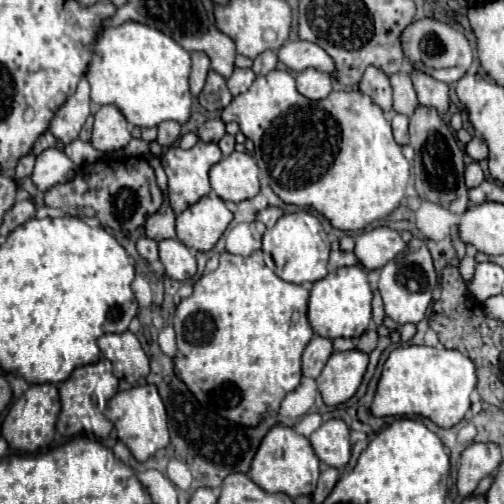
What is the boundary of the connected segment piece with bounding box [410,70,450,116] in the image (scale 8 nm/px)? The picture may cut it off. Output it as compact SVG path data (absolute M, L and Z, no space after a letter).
M416 70L410 72L410 78L412 78L414 90L418 94L418 104L428 106L428 108L436 108L436 112L440 112L440 116L444 116L450 108L450 98L448 98L450 88L448 88L448 84L444 84L440 80L434 80L432 76L416 72Z

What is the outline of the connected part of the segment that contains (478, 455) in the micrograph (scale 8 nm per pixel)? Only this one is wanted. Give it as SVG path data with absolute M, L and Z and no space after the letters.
M470 444L462 456L458 466L458 494L462 498L470 496L470 492L478 486L478 482L496 472L502 456L496 444Z

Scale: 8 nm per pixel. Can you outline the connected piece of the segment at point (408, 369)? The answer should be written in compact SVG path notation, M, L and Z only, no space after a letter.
M404 346L390 352L374 394L374 416L424 416L442 428L456 426L470 410L470 392L476 386L472 360L456 350L438 346Z

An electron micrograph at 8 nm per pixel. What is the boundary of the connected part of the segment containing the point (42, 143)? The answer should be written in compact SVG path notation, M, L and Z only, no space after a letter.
M46 130L36 142L34 142L34 146L32 146L32 152L34 154L40 154L42 150L46 150L46 148L50 148L50 146L56 146L56 138Z

